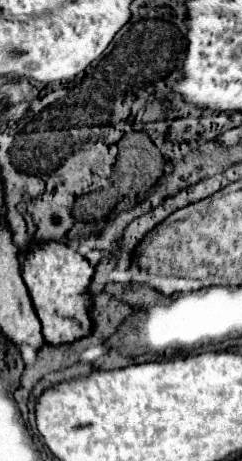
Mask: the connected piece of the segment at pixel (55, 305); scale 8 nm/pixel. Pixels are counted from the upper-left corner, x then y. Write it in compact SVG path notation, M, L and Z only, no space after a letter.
M33 240L25 254L21 274L33 300L35 312L43 324L43 338L47 342L51 344L73 342L89 334L91 318L87 310L91 308L91 296L85 290L89 288L93 266L87 262L87 258L83 258L65 242Z

